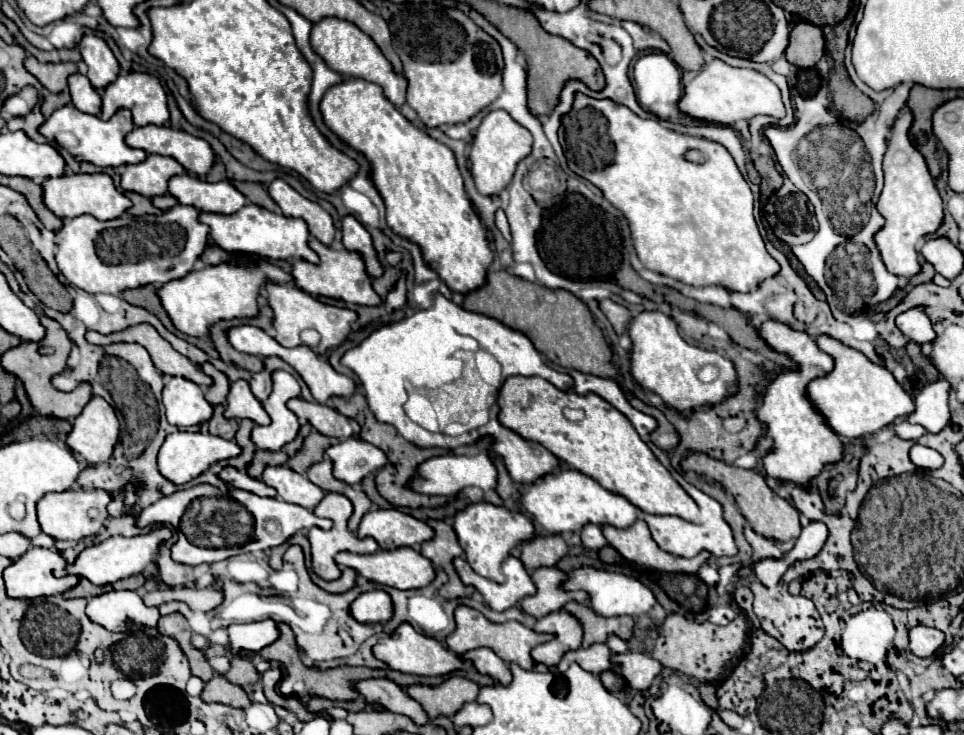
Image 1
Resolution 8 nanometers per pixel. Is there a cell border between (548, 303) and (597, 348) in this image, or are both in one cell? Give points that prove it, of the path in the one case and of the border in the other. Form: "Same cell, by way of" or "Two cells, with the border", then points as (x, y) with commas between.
Same cell, by way of (567, 330)

